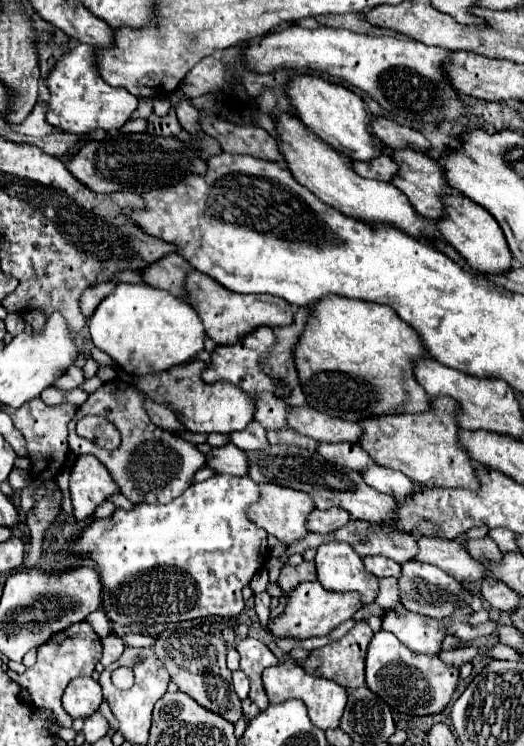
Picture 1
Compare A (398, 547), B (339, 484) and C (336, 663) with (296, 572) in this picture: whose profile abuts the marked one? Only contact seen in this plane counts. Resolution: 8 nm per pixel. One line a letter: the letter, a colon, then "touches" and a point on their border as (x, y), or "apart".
A: touches (279, 573)
B: apart
C: apart

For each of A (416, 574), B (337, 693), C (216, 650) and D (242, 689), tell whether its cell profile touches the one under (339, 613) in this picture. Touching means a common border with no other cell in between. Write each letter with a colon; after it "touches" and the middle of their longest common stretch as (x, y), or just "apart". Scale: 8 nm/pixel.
A: apart
B: apart
C: apart
D: apart

